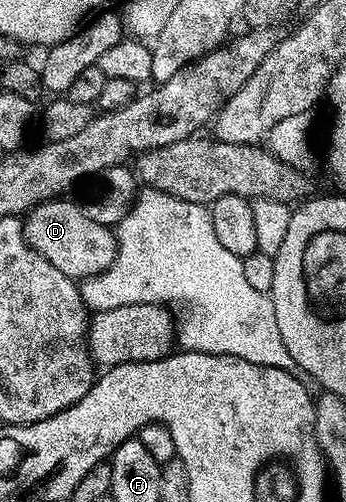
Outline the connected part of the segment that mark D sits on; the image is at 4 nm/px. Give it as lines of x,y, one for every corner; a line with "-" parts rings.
71,198
48,200
32,208
25,217
23,235
45,262
53,262
61,274
76,282
101,274
115,260
114,231
101,222
93,222
93,218
86,216
82,207
76,201
74,204

